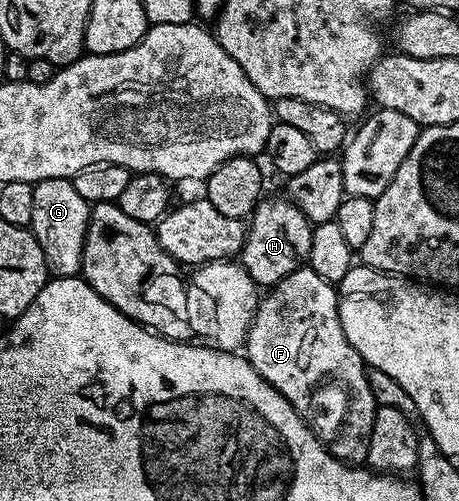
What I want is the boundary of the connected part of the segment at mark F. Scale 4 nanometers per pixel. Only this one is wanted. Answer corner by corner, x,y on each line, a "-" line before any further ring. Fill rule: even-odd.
302,267
291,271
291,275
266,293
269,294
258,300
257,314
249,324
244,356
292,408
295,401
303,401
307,411
305,424
314,433
323,431
335,439
339,435
339,447
347,449
345,443
349,443
349,449
361,449
361,440
369,436
379,406
372,397
365,361
359,351
347,343
347,335
343,335
334,282
315,275
311,268
-
317,385
321,385
317,393
325,393
327,397
323,395
319,401
317,397
307,399
307,387
313,389
-
331,405
335,411
331,411

